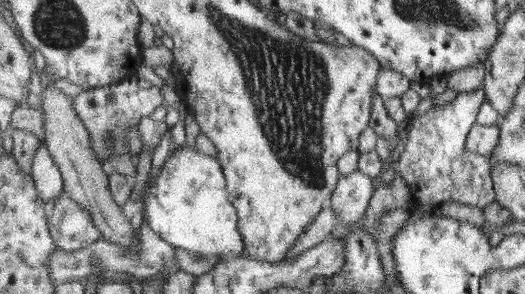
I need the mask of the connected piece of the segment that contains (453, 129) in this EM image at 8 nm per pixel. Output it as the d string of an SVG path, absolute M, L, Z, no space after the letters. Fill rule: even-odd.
M480 88L459 93L446 105L411 118L402 150L396 157L396 167L406 178L413 199L430 204L434 209L444 202L459 202L484 210L496 201L490 157L468 150L468 135L477 122L481 106L487 101L486 88Z

